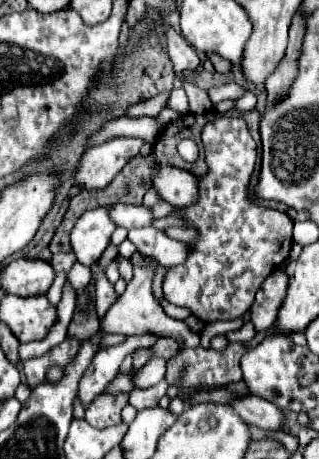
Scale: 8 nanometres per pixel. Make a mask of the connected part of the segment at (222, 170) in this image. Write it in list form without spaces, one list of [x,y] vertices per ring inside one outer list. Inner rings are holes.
[[[217,117],[203,127],[203,145],[205,145],[205,161],[209,165],[209,173],[199,177],[199,201],[189,209],[175,209],[181,213],[191,227],[199,229],[199,239],[191,243],[193,251],[183,265],[171,267],[163,281],[165,299],[173,305],[191,309],[205,323],[217,319],[237,319],[241,317],[253,303],[259,285],[271,275],[277,267],[285,263],[293,245],[293,219],[287,213],[255,205],[251,199],[251,175],[255,171],[257,161],[257,145],[241,117]]]

